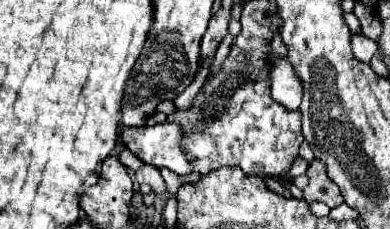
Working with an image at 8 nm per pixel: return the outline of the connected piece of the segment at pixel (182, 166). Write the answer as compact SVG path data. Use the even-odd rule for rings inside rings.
M176 122L124 128L122 140L126 148L146 164L166 166L182 176L190 174L194 168L186 152L182 152L182 128L178 128Z

